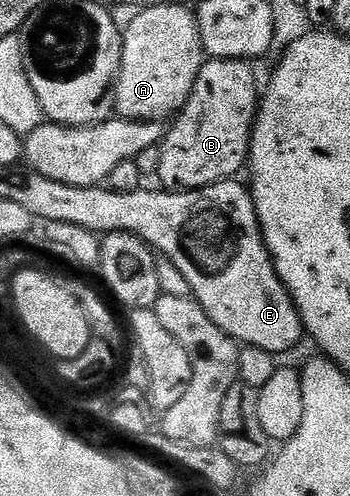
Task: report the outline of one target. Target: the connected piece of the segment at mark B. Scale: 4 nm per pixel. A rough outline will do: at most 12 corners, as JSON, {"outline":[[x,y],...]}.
{"outline":[[203,61],[156,178],[203,190],[243,173],[260,82]]}

